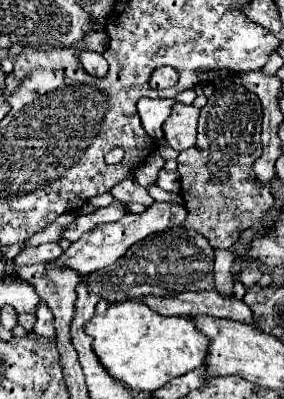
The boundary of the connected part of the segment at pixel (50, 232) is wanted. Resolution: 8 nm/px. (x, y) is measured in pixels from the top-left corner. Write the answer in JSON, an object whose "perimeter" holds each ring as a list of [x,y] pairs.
{"perimeter":[[[64,213],[60,215],[53,223],[29,238],[22,249],[24,249],[25,246],[38,246],[47,242],[59,242],[62,238],[62,233],[75,218],[76,215],[74,213]]]}

